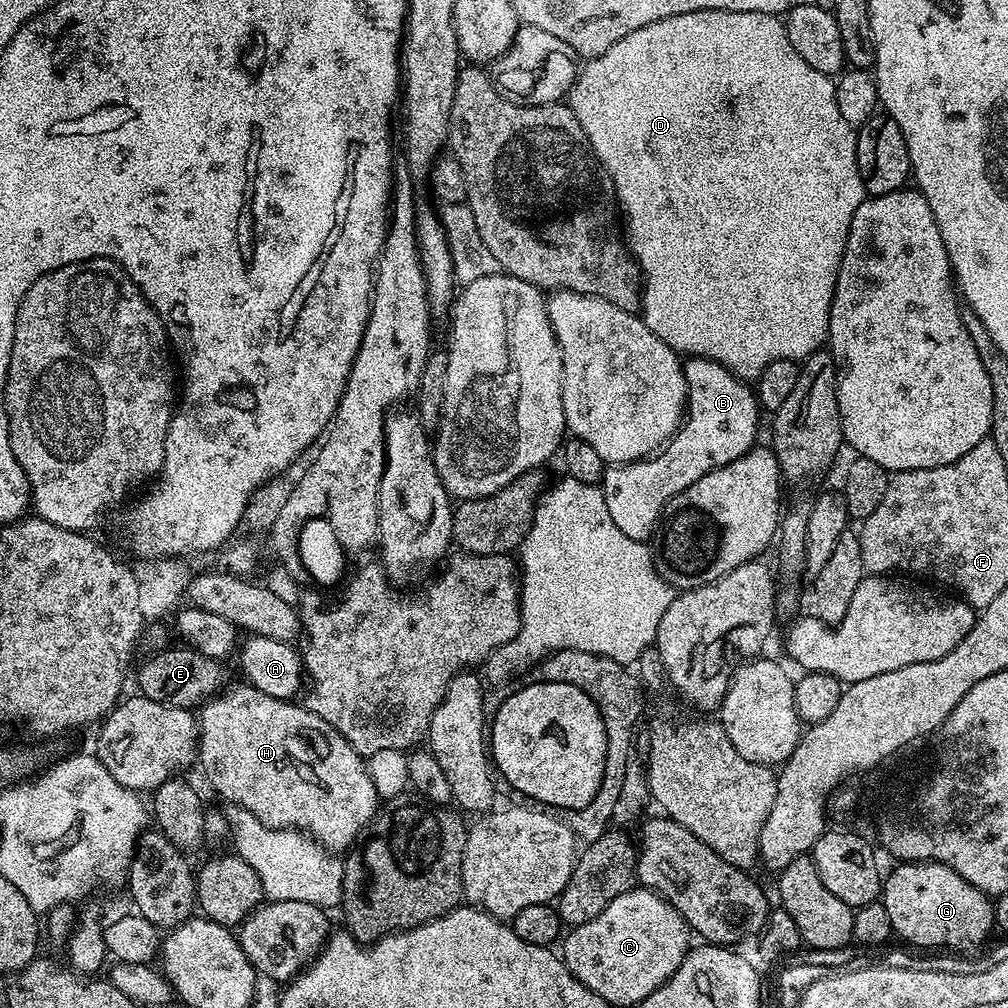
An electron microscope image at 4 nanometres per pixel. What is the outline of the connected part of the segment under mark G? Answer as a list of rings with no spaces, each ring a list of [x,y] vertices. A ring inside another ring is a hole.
[[[933,860],[900,862],[882,880],[882,902],[890,914],[890,926],[897,937],[909,940],[920,948],[972,948],[980,944],[994,928],[994,904],[988,893],[970,886],[962,874],[954,874],[950,866],[935,864]]]

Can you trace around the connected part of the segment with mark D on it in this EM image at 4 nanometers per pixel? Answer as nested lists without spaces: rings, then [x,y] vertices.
[[[698,10],[690,14],[678,14],[670,18],[662,18],[658,22],[650,22],[650,26],[642,26],[638,30],[634,30],[634,34],[626,34],[626,38],[614,42],[614,46],[610,46],[610,50],[606,50],[606,54],[587,61],[583,65],[582,71],[577,75],[574,82],[574,86],[567,94],[566,103],[578,118],[578,122],[588,139],[588,145],[592,147],[593,156],[608,171],[608,177],[612,179],[612,185],[616,191],[616,202],[619,211],[621,213],[624,211],[624,224],[628,227],[628,236],[626,235],[628,251],[631,252],[633,260],[640,265],[643,322],[646,326],[650,326],[650,330],[654,334],[658,334],[658,338],[662,338],[662,342],[666,342],[666,346],[670,346],[676,353],[683,354],[688,358],[705,356],[706,359],[718,362],[726,370],[730,370],[739,380],[755,382],[762,374],[762,370],[766,370],[766,366],[770,366],[770,362],[774,362],[775,360],[803,362],[807,356],[821,351],[825,347],[828,338],[828,323],[830,322],[832,299],[834,298],[842,254],[846,246],[846,238],[850,230],[850,222],[854,218],[854,210],[858,210],[858,206],[862,206],[862,202],[866,199],[864,183],[858,174],[858,162],[856,161],[857,129],[852,128],[850,122],[846,122],[846,118],[842,118],[842,114],[838,114],[838,102],[834,98],[835,89],[833,77],[814,70],[814,66],[809,66],[794,51],[794,46],[790,46],[790,38],[786,34],[786,26],[780,16],[758,14],[757,12]]]

